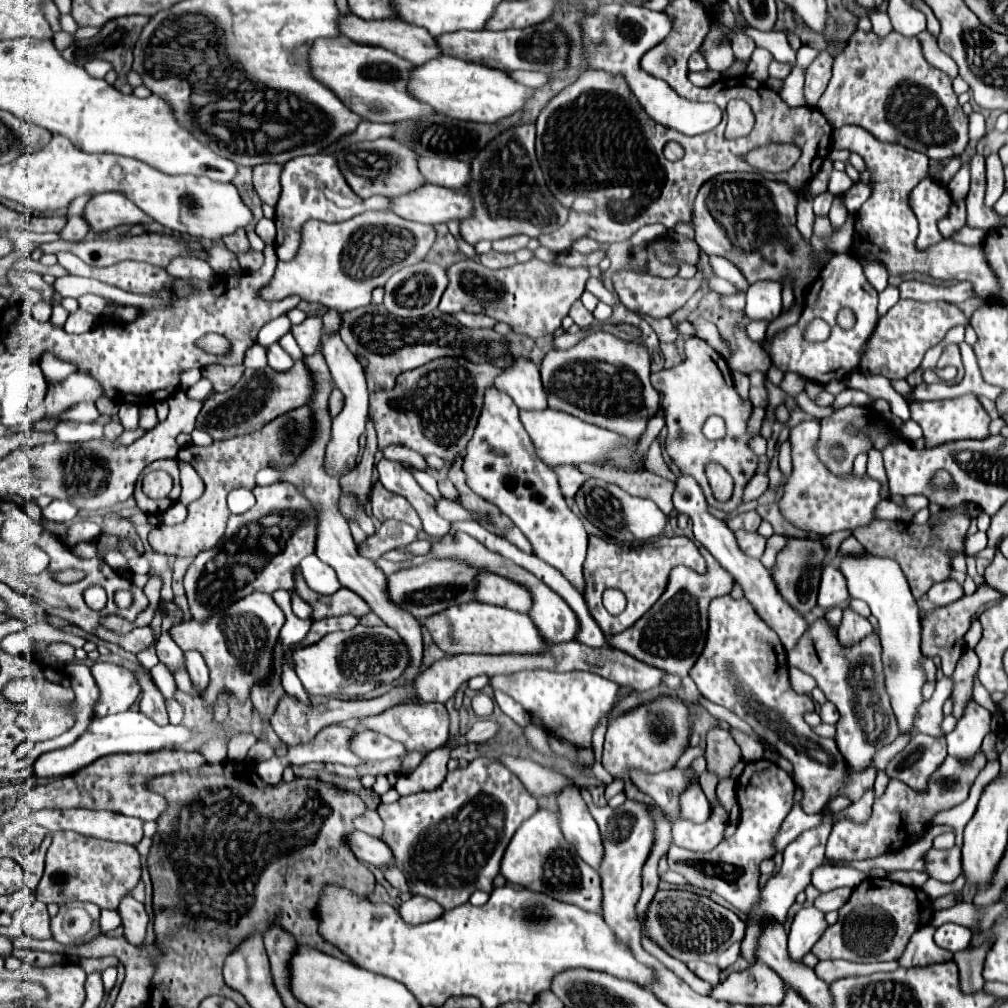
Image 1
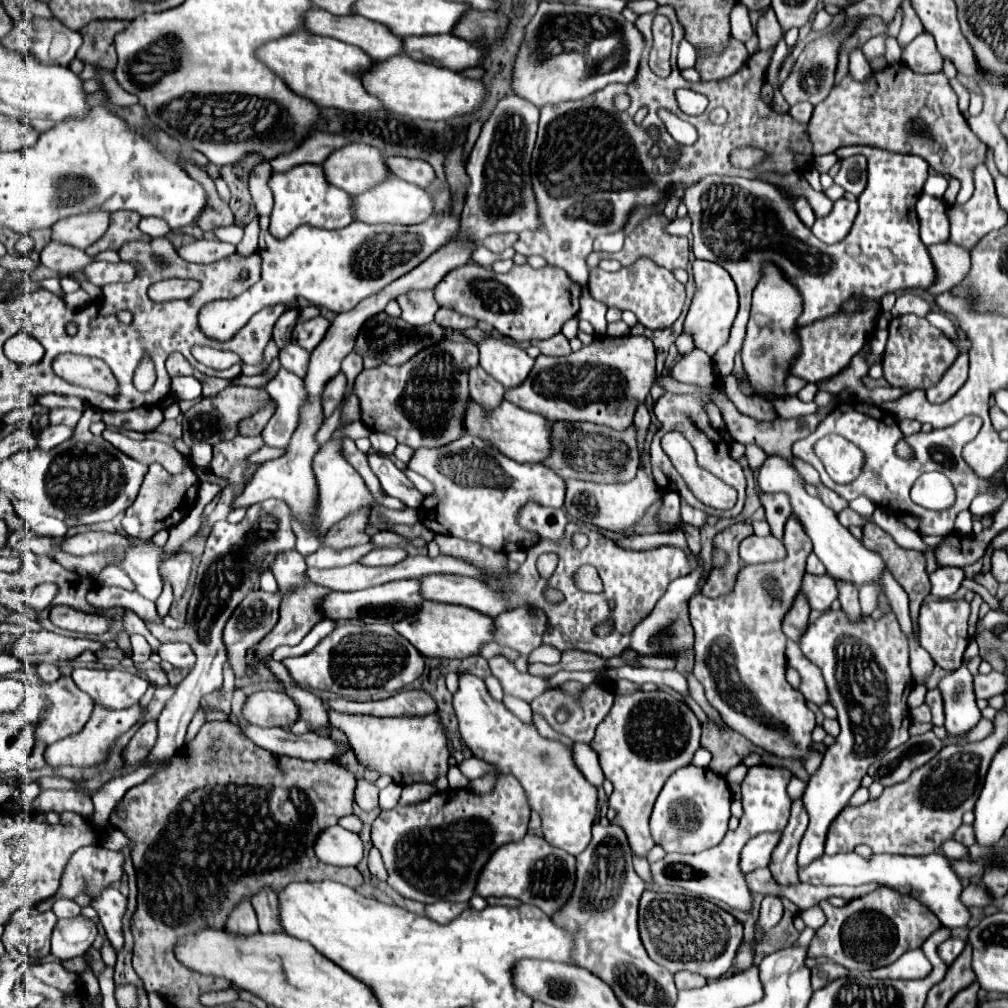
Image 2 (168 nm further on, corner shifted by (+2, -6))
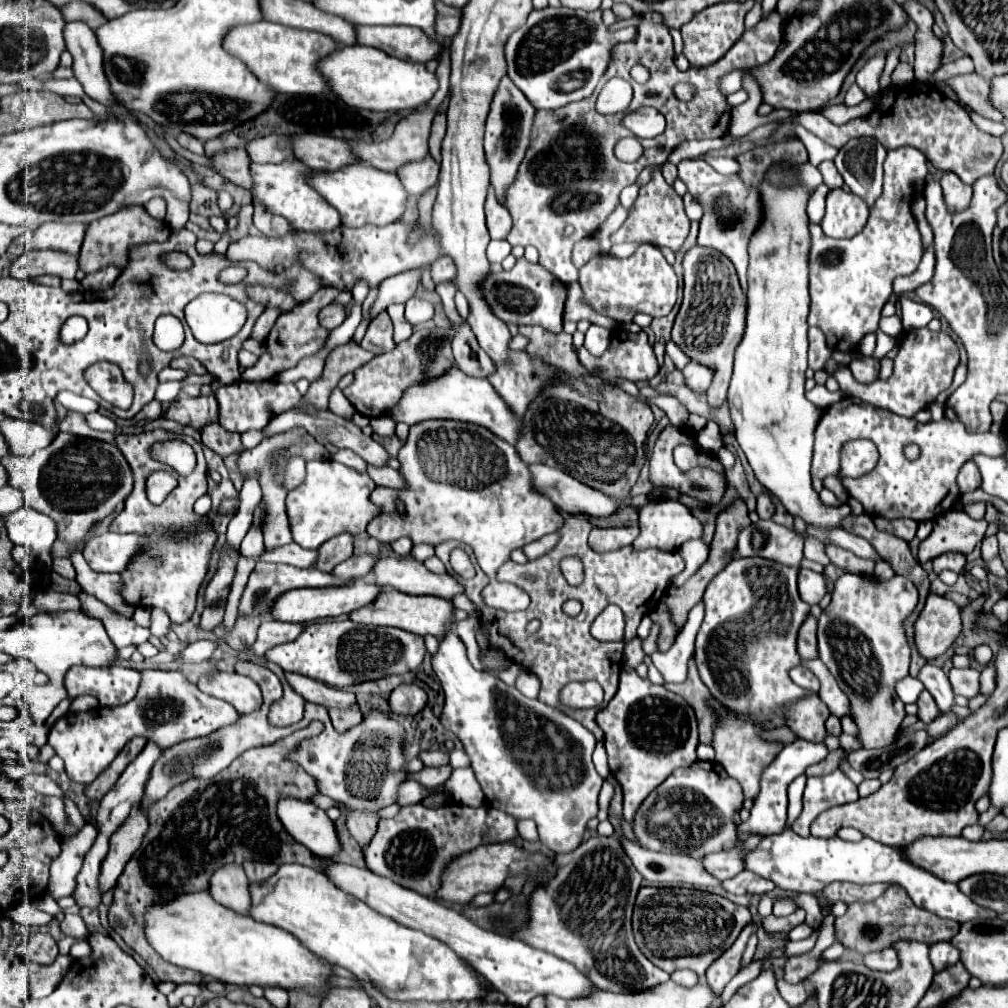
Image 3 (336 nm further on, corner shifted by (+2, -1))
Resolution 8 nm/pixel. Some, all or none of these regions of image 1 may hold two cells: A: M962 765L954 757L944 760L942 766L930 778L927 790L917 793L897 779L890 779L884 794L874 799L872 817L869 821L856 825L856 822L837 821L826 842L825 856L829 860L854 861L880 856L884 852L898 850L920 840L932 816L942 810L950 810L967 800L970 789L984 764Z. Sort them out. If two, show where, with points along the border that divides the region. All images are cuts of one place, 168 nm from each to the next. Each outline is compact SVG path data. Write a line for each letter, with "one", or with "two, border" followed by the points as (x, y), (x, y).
A: one

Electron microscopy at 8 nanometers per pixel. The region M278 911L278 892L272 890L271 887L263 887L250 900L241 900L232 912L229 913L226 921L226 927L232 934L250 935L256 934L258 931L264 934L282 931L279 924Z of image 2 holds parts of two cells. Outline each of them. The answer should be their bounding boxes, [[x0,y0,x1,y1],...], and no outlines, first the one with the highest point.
[[250,887,282,934],[226,900,259,935]]

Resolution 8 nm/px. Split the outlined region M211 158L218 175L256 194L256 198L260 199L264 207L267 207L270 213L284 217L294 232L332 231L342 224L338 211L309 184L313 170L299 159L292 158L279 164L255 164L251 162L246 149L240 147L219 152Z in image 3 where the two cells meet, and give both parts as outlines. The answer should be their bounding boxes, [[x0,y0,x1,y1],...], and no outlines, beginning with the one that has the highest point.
[[212,147,254,192],[250,158,342,232]]

